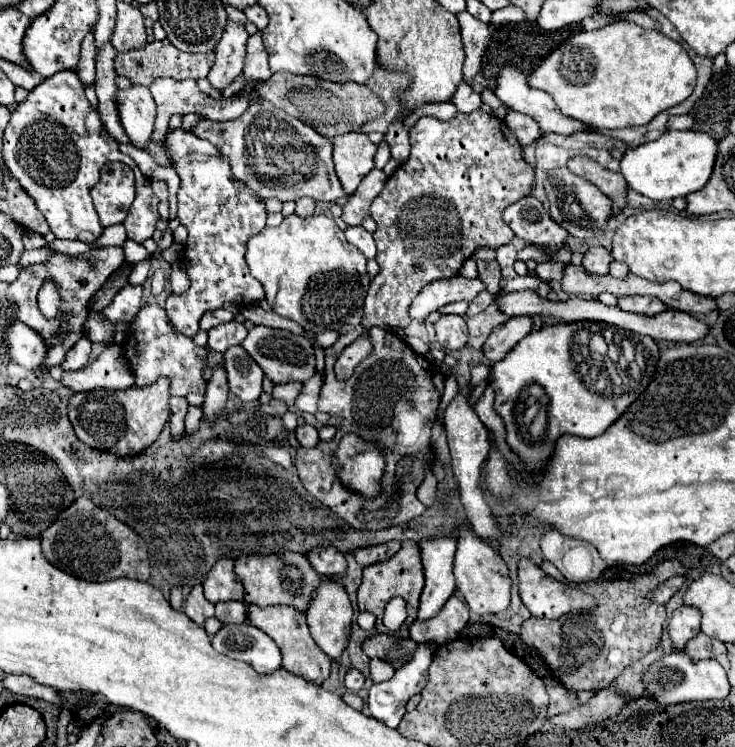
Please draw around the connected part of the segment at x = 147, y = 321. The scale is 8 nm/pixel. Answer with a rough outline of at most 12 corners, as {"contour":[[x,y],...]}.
{"contour":[[158,304],[130,322],[124,354],[136,386],[158,376],[172,396],[206,392],[206,348]]}

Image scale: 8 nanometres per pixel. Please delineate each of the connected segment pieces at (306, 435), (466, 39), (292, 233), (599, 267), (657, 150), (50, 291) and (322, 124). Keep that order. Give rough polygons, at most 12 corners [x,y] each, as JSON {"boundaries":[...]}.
{"boundaries":[[[310,424],[296,428],[300,446],[318,444],[318,430]],[[468,12],[458,14],[466,50],[464,78],[480,70],[490,26]],[[292,214],[248,240],[270,308],[344,328],[370,286],[334,218]],[[590,246],[582,266],[590,274],[608,274],[612,256],[604,246]],[[668,130],[620,162],[628,186],[652,200],[698,192],[718,140]],[[50,280],[38,294],[38,306],[46,318],[60,312],[60,296]],[[276,72],[264,100],[330,140],[386,104],[354,82]]]}

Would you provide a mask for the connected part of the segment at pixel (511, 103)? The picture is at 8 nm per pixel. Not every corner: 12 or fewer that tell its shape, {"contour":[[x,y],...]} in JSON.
{"contour":[[506,66],[496,96],[534,118],[544,134],[590,132],[594,126],[568,118],[554,98],[526,84]]}

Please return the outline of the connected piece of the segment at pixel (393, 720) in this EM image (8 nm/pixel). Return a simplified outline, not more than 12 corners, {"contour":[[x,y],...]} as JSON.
{"contour":[[420,644],[390,680],[370,688],[368,708],[398,728],[406,702],[426,686],[432,654]]}

